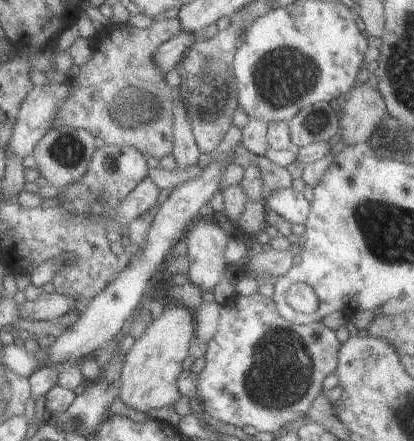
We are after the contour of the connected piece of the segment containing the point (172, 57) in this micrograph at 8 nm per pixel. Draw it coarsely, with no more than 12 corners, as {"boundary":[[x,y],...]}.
{"boundary":[[180,31],[156,48],[162,75],[176,67],[199,36]]}

